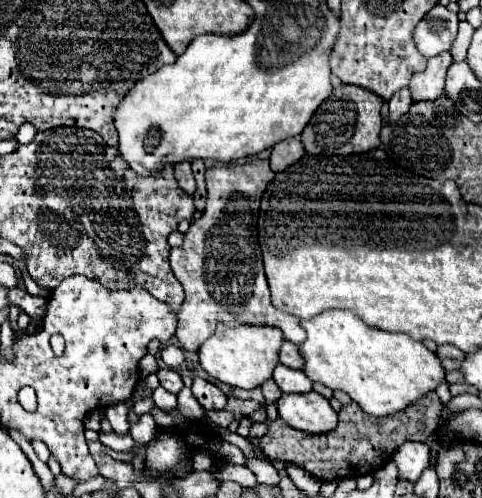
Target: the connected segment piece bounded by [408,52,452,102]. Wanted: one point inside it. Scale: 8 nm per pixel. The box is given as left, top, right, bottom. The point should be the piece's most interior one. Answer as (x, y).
(428, 85)

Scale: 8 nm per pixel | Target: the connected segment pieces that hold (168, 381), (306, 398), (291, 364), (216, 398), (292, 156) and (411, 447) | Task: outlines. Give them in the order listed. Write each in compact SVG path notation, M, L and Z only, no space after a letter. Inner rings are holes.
M166 368L166 370L158 370L156 374L158 374L158 378L160 378L160 384L162 384L162 386L164 386L168 392L178 394L178 392L184 388L182 378L180 378L180 374L178 374L176 370Z
M314 390L306 394L282 394L276 404L282 420L308 434L326 434L338 424L330 402Z
M284 342L282 344L282 350L280 350L280 362L288 368L296 368L296 370L302 370L304 368L304 358L298 350L296 344L292 342Z
M194 378L192 392L204 410L224 410L224 406L226 406L224 392L204 378Z
M298 138L284 140L284 142L280 142L280 144L276 144L272 148L270 168L274 172L284 172L288 166L292 166L294 162L298 162L302 156L304 156L304 148L300 146Z
M404 442L404 446L396 450L394 460L398 464L398 478L416 482L430 464L430 448L422 442Z

